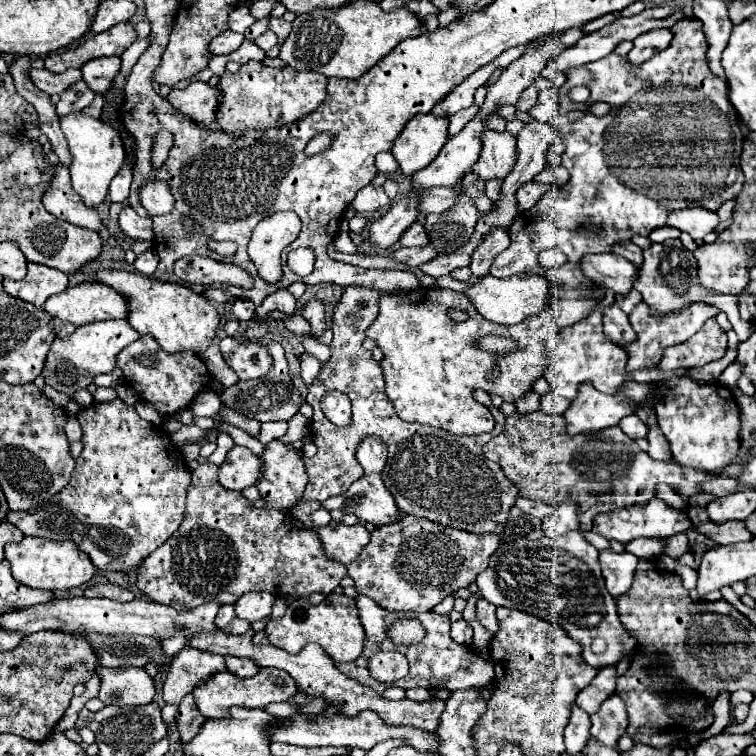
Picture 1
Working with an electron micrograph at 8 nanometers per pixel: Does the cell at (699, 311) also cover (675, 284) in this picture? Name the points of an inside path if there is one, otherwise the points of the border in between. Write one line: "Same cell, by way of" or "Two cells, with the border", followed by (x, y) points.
Two cells, with the border (666, 315), (674, 311), (680, 311), (691, 304), (691, 302), (696, 301), (705, 301), (707, 304), (717, 306), (717, 308), (720, 308), (720, 311)

